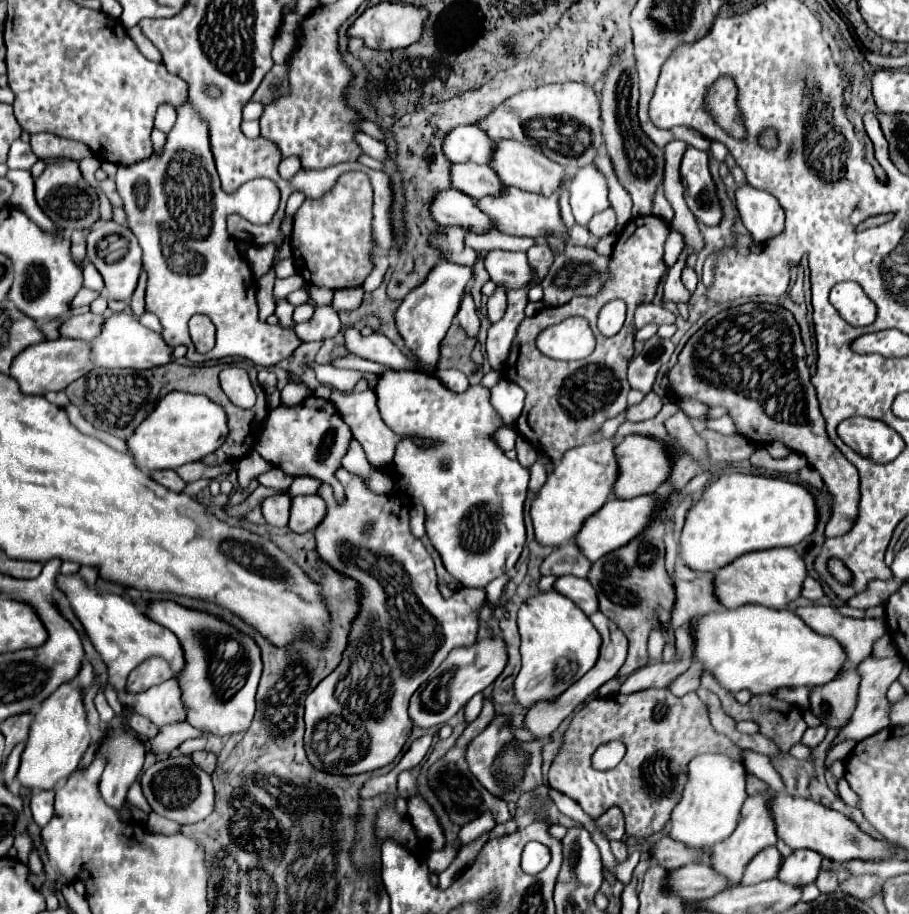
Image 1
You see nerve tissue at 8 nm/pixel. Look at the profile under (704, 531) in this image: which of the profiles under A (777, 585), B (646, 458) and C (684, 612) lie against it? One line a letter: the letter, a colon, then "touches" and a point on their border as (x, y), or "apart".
A: touches (753, 551)
B: apart
C: touches (707, 571)

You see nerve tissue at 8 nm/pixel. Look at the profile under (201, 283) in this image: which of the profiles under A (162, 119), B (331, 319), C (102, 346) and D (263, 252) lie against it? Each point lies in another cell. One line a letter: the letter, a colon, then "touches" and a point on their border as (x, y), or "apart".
A: touches (175, 120)
B: touches (296, 335)
C: touches (165, 341)
D: touches (249, 266)

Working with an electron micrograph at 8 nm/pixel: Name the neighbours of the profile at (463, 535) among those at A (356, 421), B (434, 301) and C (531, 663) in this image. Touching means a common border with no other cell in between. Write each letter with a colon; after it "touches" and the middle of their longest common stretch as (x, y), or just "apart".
A: touches (388, 426)
B: touches (426, 372)
C: apart

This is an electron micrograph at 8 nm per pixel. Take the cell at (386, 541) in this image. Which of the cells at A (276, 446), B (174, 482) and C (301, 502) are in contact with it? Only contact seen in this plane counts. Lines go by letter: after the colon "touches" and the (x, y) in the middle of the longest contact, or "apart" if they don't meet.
A: touches (341, 483)
B: apart
C: touches (326, 511)

